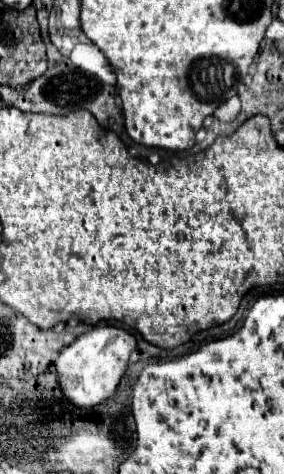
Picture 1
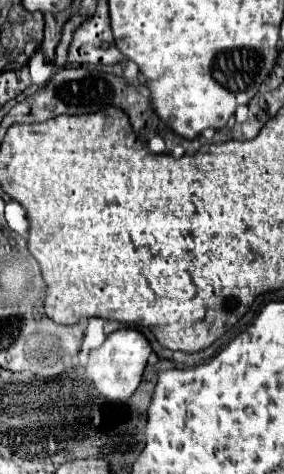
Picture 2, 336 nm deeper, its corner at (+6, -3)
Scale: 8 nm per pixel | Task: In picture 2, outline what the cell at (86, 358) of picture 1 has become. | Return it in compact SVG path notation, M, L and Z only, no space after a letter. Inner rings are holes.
M130 327L118 329L110 333L100 347L90 351L88 365L86 365L86 377L92 381L96 391L104 395L108 401L124 401L136 391L150 353L152 353L152 347L140 331L130 329Z

